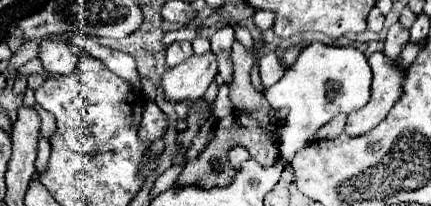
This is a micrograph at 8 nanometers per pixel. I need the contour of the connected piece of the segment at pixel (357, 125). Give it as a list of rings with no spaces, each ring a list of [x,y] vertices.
[[[372,53],[368,63],[374,73],[372,95],[366,107],[348,115],[344,131],[348,135],[364,135],[374,129],[390,111],[390,107],[400,99],[400,83],[404,79],[404,71],[396,67],[396,61],[384,57],[382,53]]]

